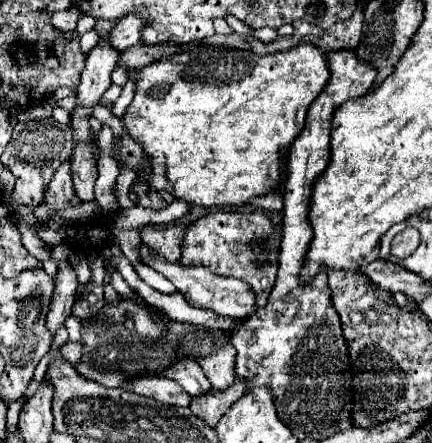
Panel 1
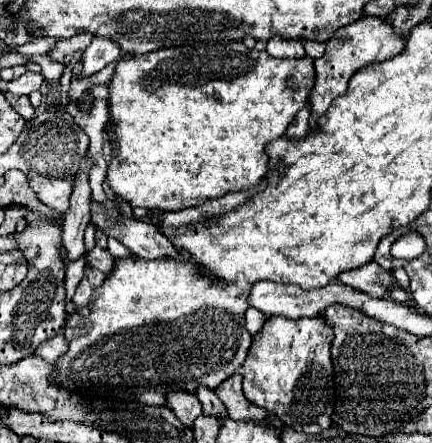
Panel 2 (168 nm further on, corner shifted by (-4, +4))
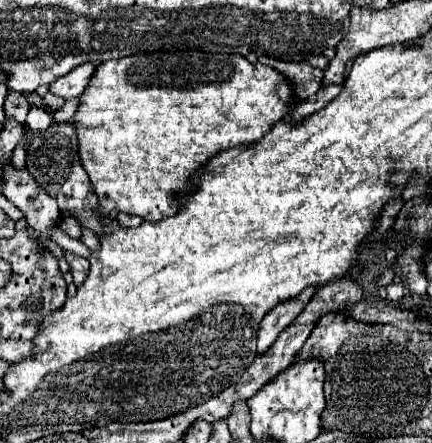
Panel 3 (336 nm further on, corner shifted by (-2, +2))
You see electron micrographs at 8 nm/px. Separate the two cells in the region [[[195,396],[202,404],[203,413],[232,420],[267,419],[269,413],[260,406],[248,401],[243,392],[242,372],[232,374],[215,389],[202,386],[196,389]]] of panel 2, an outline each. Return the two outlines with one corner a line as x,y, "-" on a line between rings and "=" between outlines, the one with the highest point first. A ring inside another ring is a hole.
242,372
232,374
215,388
216,395
224,403
228,417
232,420
254,420
267,419
269,413
260,406
248,401
243,392
=
207,386
199,387
196,389
195,396
202,404
203,413
221,417
222,420
228,417
224,403
216,395
215,389
207,388

